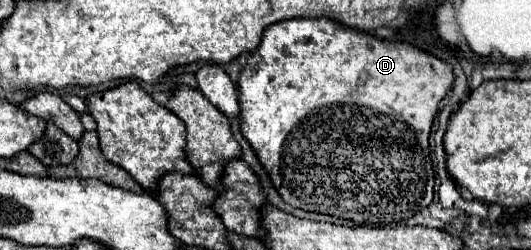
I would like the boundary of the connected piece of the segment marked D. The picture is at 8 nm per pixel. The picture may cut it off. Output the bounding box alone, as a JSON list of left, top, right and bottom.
[238,18,454,226]

